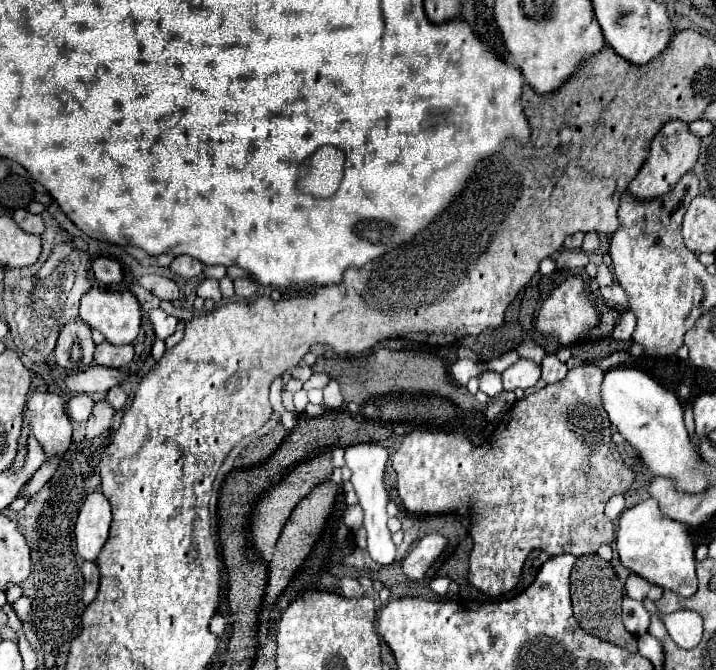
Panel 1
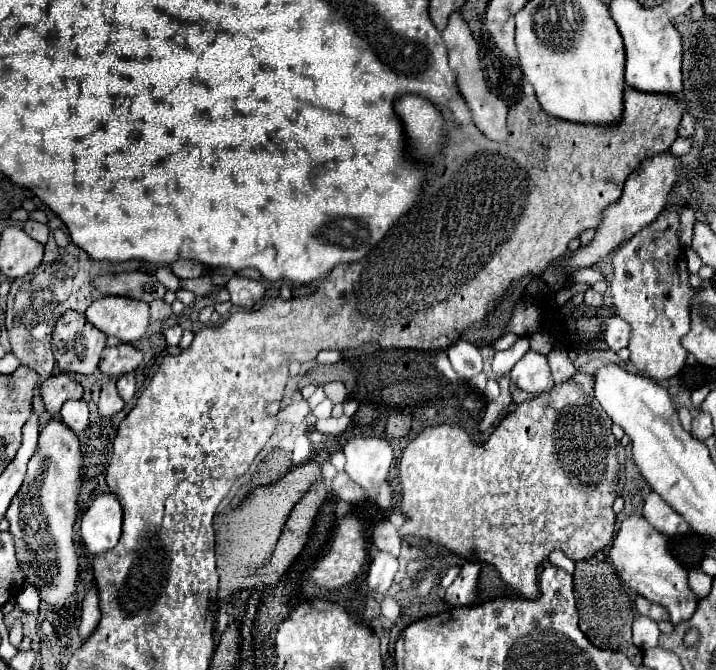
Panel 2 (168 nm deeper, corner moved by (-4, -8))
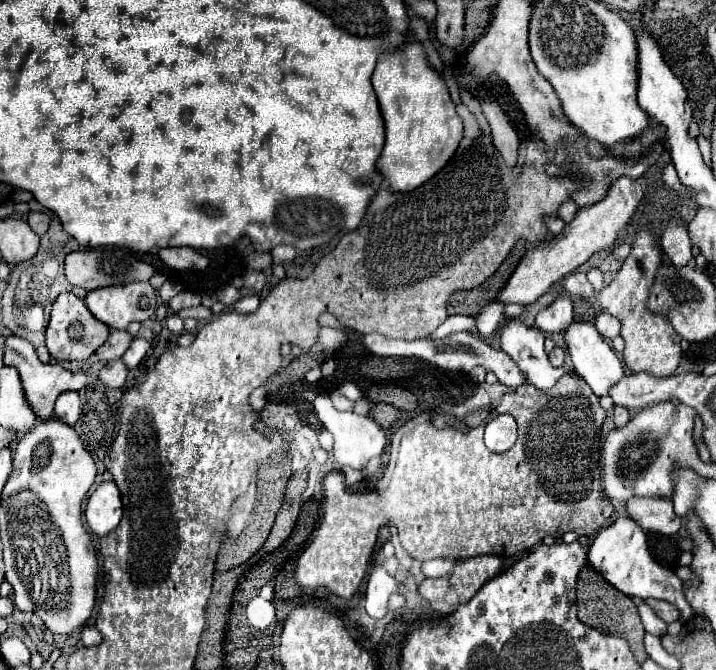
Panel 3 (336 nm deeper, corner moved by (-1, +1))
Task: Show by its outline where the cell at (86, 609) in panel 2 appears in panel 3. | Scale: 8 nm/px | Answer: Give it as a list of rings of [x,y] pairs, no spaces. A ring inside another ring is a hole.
[[[89,625],[89,627],[83,627],[83,629],[81,629],[81,643],[83,643],[85,647],[99,645],[101,641],[103,641],[103,637],[99,635],[99,631],[97,631],[93,625]]]

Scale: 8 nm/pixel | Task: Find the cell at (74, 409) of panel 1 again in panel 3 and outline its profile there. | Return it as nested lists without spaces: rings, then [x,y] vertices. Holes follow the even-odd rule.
[[[67,391],[61,393],[57,403],[55,403],[55,415],[65,421],[67,425],[75,425],[79,415],[81,415],[81,401],[79,395],[75,391]]]

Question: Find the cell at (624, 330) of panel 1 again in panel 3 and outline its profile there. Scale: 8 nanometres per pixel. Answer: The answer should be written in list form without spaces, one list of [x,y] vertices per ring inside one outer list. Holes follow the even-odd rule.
[[[601,313],[597,319],[595,319],[595,325],[599,329],[601,335],[605,335],[605,339],[613,339],[619,335],[619,329],[621,329],[621,321],[617,321],[617,317],[609,315],[609,313]]]

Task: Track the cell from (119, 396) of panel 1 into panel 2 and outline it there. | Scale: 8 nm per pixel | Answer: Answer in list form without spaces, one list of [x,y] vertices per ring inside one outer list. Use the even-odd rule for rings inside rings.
[[[124,374],[124,376],[120,376],[120,378],[116,380],[118,394],[120,394],[120,398],[122,398],[124,402],[130,402],[130,400],[132,400],[132,396],[134,396],[134,384],[136,384],[134,374]]]

